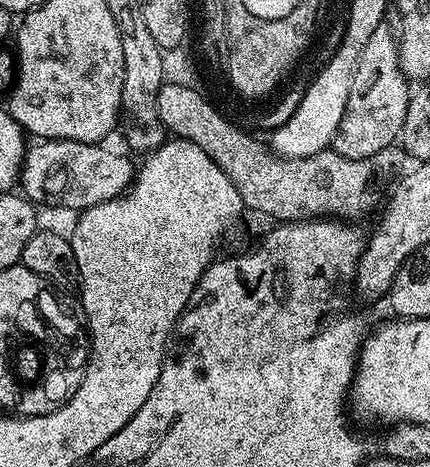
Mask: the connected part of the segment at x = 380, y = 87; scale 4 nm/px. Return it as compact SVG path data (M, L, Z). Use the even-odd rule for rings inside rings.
M382 22L378 25L378 29L374 29L370 41L366 41L366 49L362 49L356 62L356 71L352 74L350 81L350 97L346 101L346 113L338 125L336 135L332 138L331 150L338 152L342 157L361 159L378 153L378 149L393 146L399 140L400 130L406 121L410 80L400 68L400 45L397 32L393 28L391 31L388 26L387 22Z

